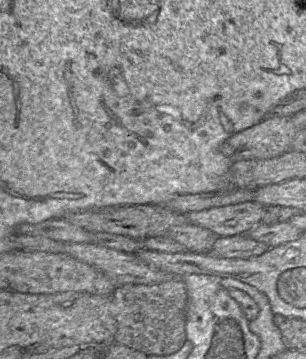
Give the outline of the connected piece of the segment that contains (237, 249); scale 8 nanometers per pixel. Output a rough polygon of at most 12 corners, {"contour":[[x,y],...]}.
{"contour":[[244,234],[219,236],[211,253],[247,259],[270,247]]}

